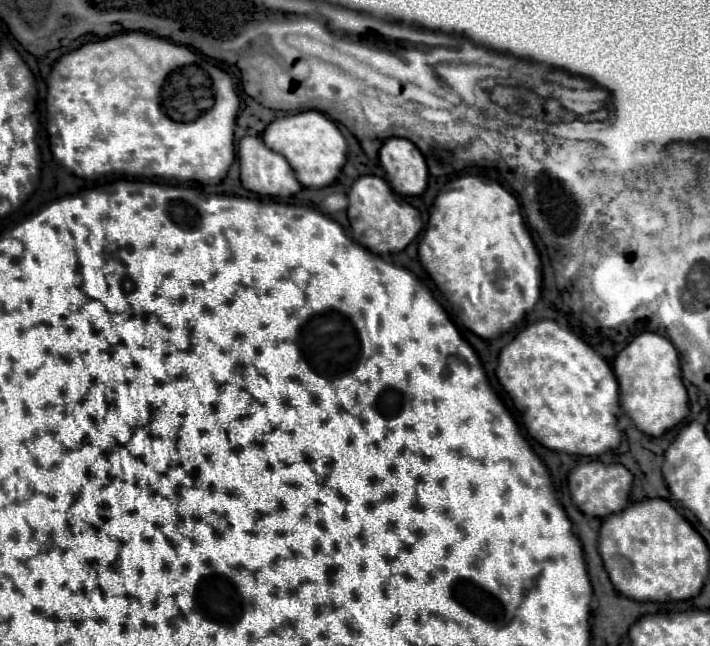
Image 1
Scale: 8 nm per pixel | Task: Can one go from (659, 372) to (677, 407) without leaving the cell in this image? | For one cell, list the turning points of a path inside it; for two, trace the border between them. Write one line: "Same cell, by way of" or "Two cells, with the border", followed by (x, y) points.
Same cell, by way of (661, 384)

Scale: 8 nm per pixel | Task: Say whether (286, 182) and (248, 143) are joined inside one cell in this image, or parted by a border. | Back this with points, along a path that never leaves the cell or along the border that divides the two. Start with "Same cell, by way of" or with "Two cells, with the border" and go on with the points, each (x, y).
Same cell, by way of (275, 158)

